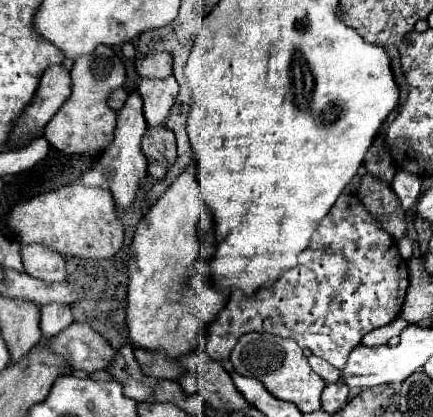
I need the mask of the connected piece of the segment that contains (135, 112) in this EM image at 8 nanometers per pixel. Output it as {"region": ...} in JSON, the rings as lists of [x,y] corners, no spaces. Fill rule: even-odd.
{"region":[[[132,93],[128,97],[128,101],[124,103],[124,107],[118,111],[118,125],[114,131],[112,145],[102,153],[100,161],[90,171],[86,171],[82,175],[82,183],[86,183],[86,185],[108,187],[120,209],[132,205],[136,191],[140,187],[140,179],[142,179],[142,175],[146,175],[146,157],[142,153],[142,147],[140,147],[140,141],[142,141],[146,127],[148,127],[148,123],[146,123],[144,113],[142,113],[142,99],[138,93]]]}

